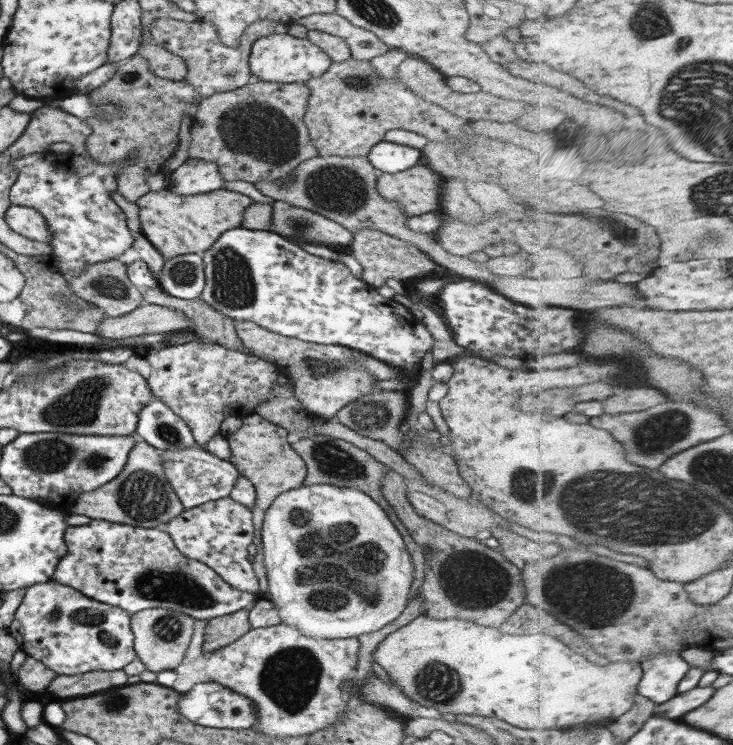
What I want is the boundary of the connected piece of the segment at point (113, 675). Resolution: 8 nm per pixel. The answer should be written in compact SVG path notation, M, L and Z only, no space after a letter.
M122 669L97 670L83 674L55 675L44 692L59 698L85 697L109 687L126 684L127 676Z

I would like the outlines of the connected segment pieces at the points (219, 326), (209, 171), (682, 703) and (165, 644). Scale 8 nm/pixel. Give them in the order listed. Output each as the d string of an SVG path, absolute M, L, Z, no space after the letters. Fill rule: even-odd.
M158 286L147 288L141 292L141 296L144 304L183 312L191 321L191 332L201 339L207 339L207 342L217 343L229 350L243 352L243 346L234 329L234 320L219 314L201 296L193 300L174 298L165 294Z
M188 158L171 172L167 187L173 194L191 196L191 194L205 194L221 189L224 181L219 176L217 164Z
M695 688L689 690L677 698L673 698L671 702L665 702L656 706L655 717L660 718L681 718L685 714L689 714L691 710L703 706L707 700L711 700L711 696L715 694L715 688Z
M151 607L130 614L130 629L133 635L133 650L149 672L175 670L185 656L185 650L193 633L193 620L187 614Z

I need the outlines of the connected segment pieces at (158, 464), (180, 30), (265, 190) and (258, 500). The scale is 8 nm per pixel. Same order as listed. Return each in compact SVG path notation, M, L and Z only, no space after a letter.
M133 435L133 447L129 449L121 472L103 486L80 494L68 514L85 516L92 520L103 520L153 528L157 524L171 521L182 510L179 498L175 496L173 488L168 486L167 478L163 474L163 462L159 450L149 446L139 435Z
M161 17L153 20L149 27L151 41L167 52L179 56L185 60L187 74L182 80L199 94L199 98L204 99L215 93L229 92L241 88L250 80L250 70L248 67L248 56L253 42L257 38L271 34L285 34L289 25L273 20L257 20L251 22L243 35L239 38L237 46L225 46L217 39L217 28L205 21L181 21L179 18Z
M319 156L300 162L293 170L281 178L272 181L255 182L254 187L273 201L287 202L290 205L315 211L317 214L339 223L352 234L359 229L379 230L394 238L413 244L430 260L447 272L454 273L482 284L489 284L496 280L482 263L472 262L467 257L458 257L442 250L436 243L433 234L413 232L407 228L407 216L401 212L397 202L385 200L377 192L377 177L382 172L373 168L363 156L339 157Z
M255 412L241 419L242 423L239 425L239 429L227 435L226 438L229 450L231 450L229 462L251 482L255 491L255 502L253 507L250 508L250 512L254 532L253 543L257 551L253 556L251 564L258 580L259 589L265 590L266 574L262 554L259 551L261 542L258 540L264 513L278 494L294 489L302 484L306 470L304 462L285 440L287 433L285 429L261 418Z

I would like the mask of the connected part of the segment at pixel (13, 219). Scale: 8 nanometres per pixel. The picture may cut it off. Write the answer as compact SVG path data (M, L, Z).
M9 205L5 211L5 222L13 232L34 242L50 244L52 233L47 229L43 215L28 206Z

